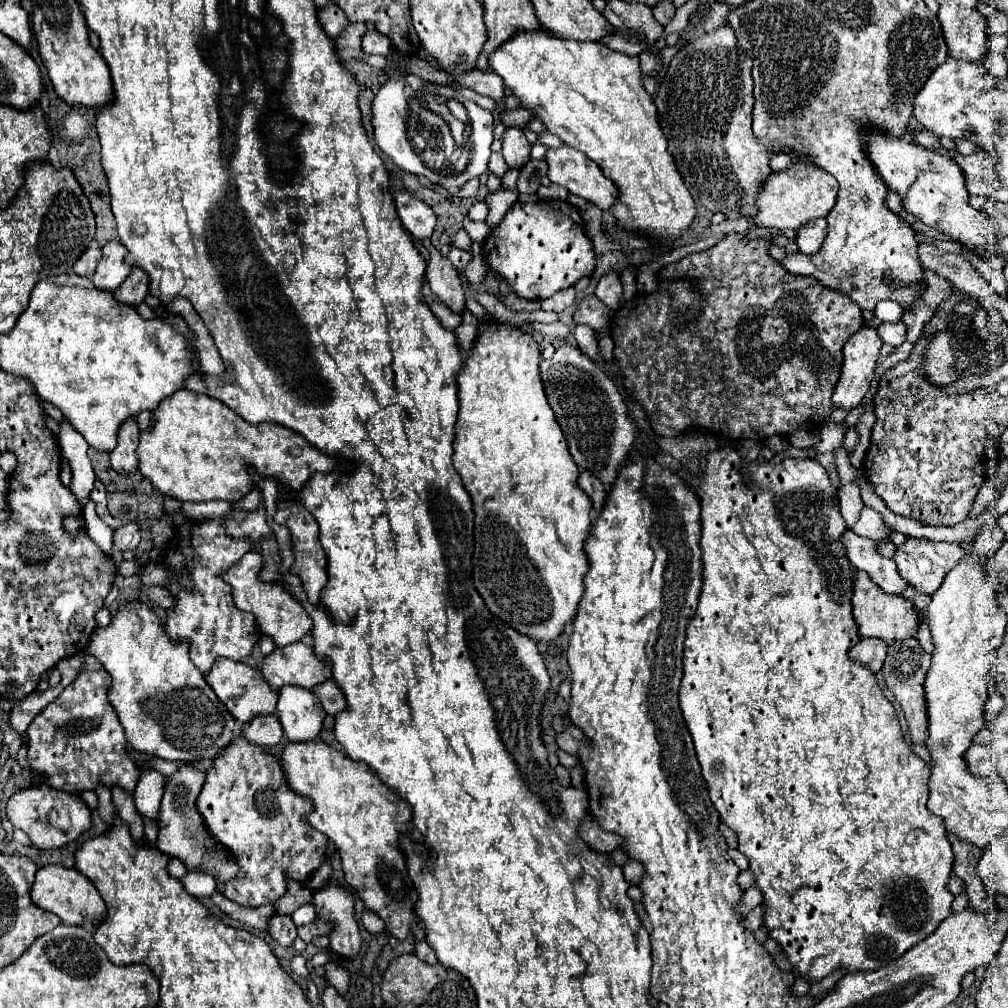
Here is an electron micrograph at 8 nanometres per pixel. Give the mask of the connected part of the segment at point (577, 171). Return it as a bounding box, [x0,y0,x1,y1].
[545,145,615,211]

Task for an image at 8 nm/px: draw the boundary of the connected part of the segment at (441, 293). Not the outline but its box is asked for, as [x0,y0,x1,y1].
[423,239,465,313]

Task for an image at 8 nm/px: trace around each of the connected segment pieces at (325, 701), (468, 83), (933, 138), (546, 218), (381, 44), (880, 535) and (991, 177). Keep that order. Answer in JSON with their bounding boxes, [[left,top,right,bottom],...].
[[311,679,345,715],[453,69,505,101],[915,129,941,145],[483,201,595,301],[363,29,393,55],[853,505,891,541],[955,149,1001,199]]

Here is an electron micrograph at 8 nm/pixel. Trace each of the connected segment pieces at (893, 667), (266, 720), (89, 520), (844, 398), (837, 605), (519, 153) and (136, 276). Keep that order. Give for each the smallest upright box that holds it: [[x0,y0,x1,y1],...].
[[883,637,931,743],[243,715,283,745],[83,497,113,555],[833,327,881,411],[679,449,955,983],[501,127,531,169],[115,267,149,307]]

